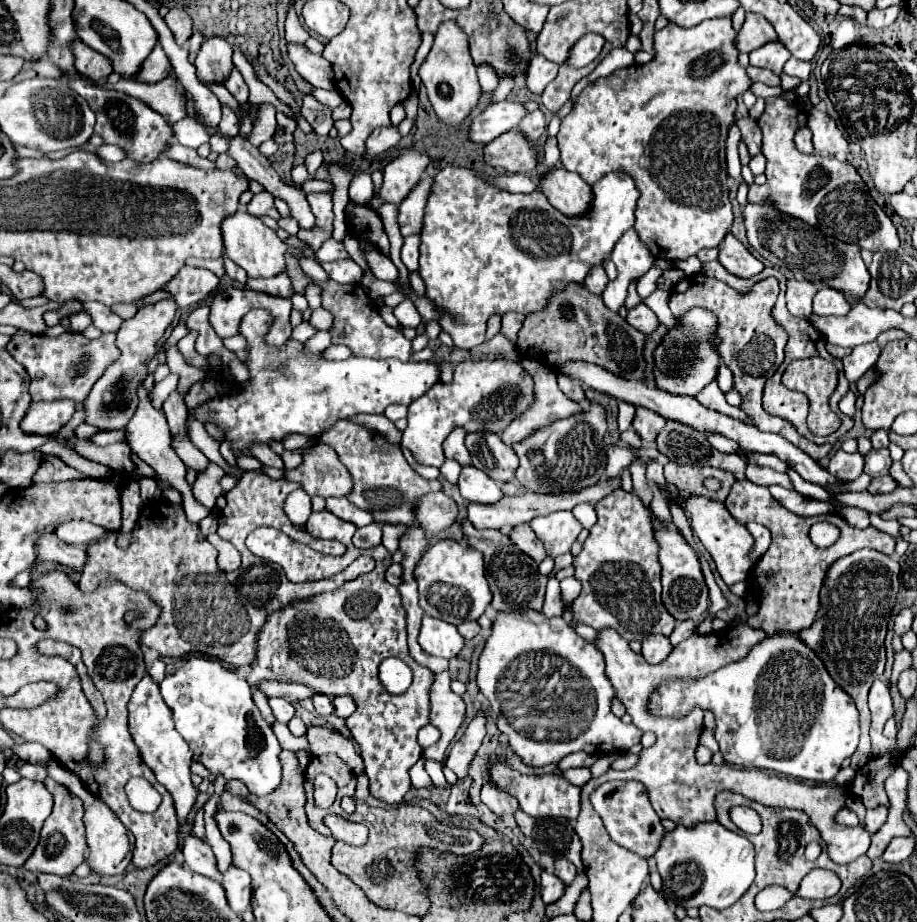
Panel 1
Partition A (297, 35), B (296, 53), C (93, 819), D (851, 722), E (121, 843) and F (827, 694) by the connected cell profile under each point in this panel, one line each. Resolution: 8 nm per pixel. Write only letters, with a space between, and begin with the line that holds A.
A
B
C E
D F

